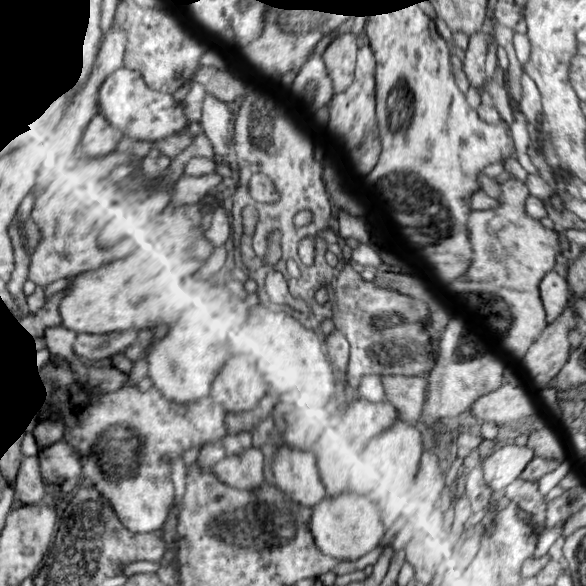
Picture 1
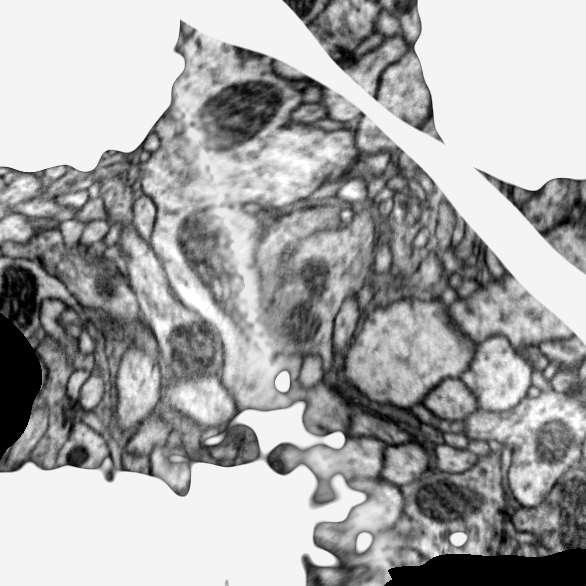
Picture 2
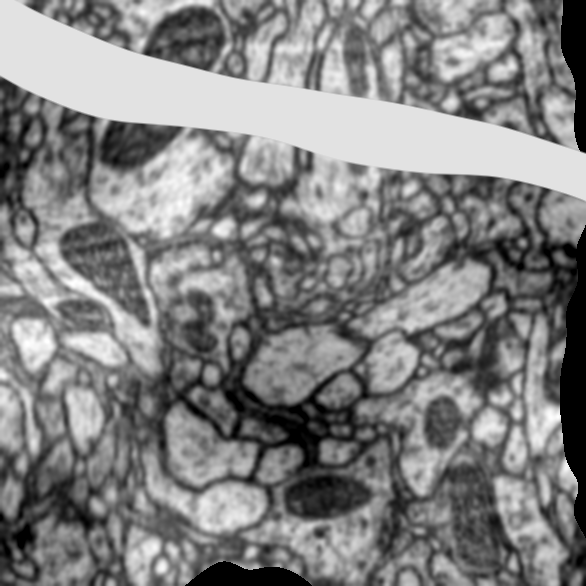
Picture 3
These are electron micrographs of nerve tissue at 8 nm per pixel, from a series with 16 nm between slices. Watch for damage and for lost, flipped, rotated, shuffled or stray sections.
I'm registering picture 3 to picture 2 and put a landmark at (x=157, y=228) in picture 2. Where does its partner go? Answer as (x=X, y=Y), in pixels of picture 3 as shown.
(x=39, y=240)

